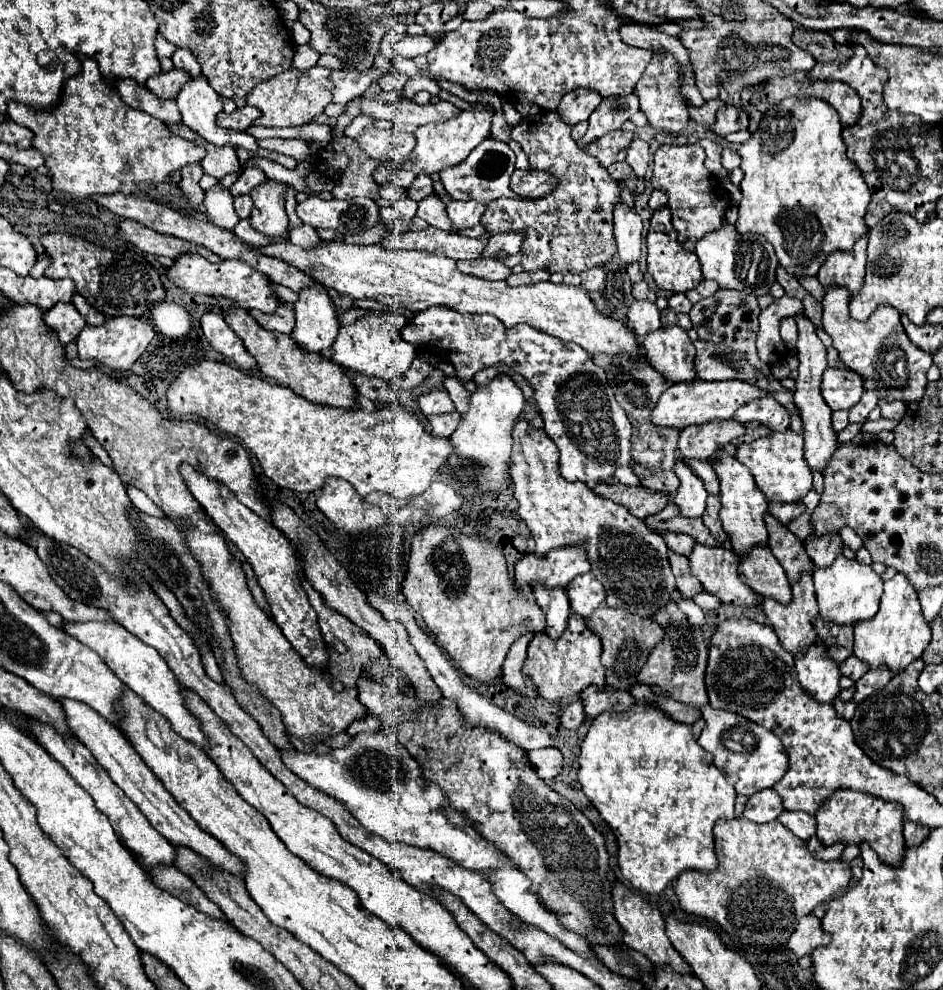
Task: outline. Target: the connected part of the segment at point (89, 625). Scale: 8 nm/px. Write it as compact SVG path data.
M66 622L64 632L76 638L78 642L82 642L84 646L92 648L130 690L134 690L156 712L164 714L180 736L184 736L186 740L194 742L200 748L206 748L206 736L200 730L200 722L184 706L184 698L180 694L182 684L168 670L166 662L152 646L142 644L142 640L138 640L118 622Z

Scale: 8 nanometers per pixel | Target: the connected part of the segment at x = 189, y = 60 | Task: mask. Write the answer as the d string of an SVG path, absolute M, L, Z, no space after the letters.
M176 48L176 52L172 54L172 62L174 62L176 68L182 68L192 76L196 76L200 72L200 64L198 64L198 60L194 58L194 54L190 50Z

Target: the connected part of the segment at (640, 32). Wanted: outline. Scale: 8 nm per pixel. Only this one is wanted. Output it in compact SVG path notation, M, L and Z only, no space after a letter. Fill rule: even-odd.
M624 24L620 28L620 36L626 44L636 46L636 48L654 50L654 52L672 52L680 66L690 66L688 52L676 36L662 34L656 28L642 26L642 24Z

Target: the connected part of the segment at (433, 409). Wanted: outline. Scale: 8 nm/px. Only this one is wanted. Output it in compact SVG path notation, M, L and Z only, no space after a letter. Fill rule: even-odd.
M432 388L428 394L420 396L420 398L418 398L418 406L420 406L420 410L422 410L426 416L454 410L452 400L450 400L448 394L444 392L444 388Z

